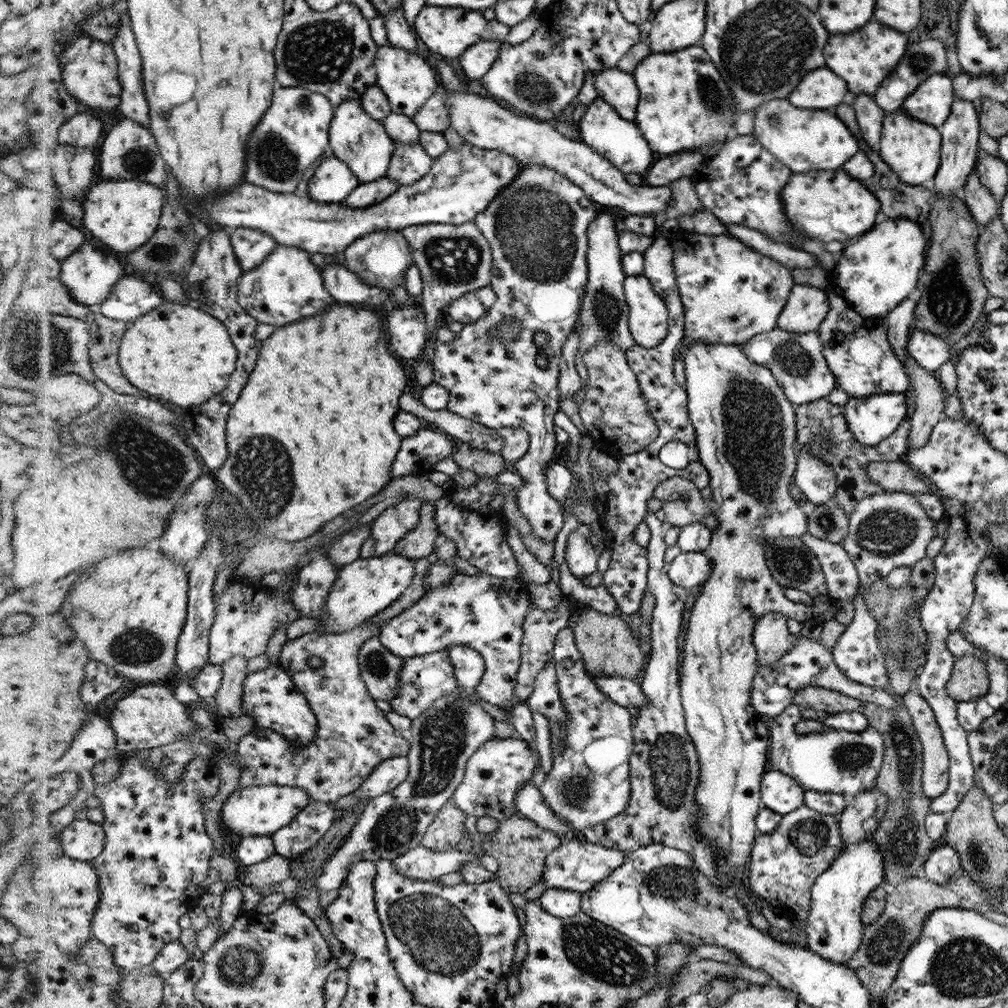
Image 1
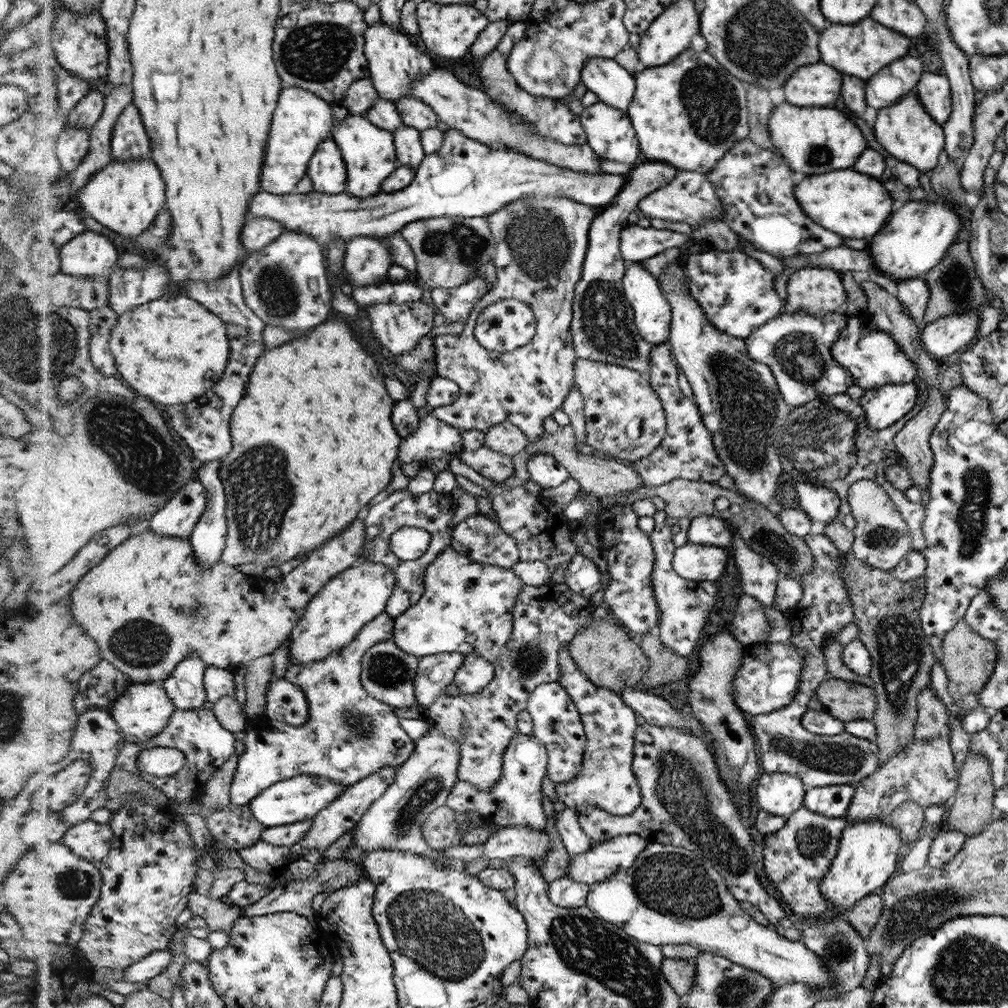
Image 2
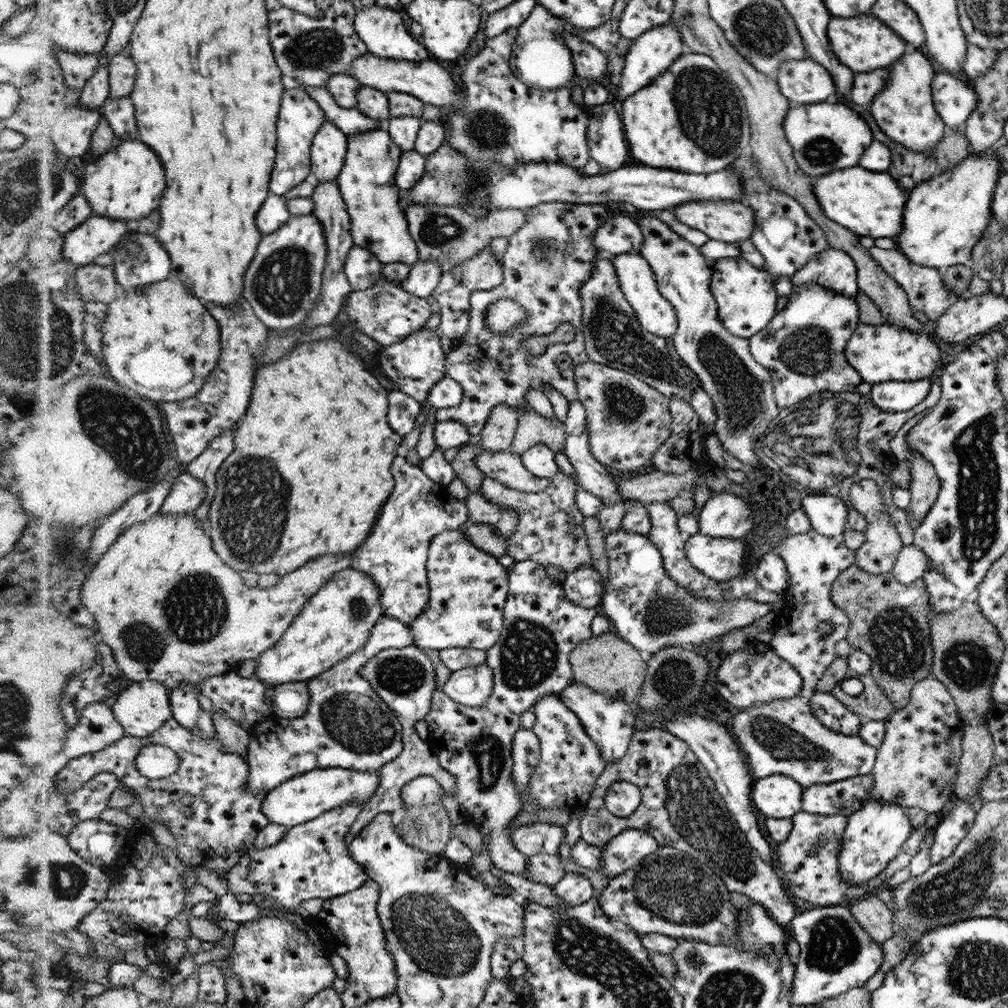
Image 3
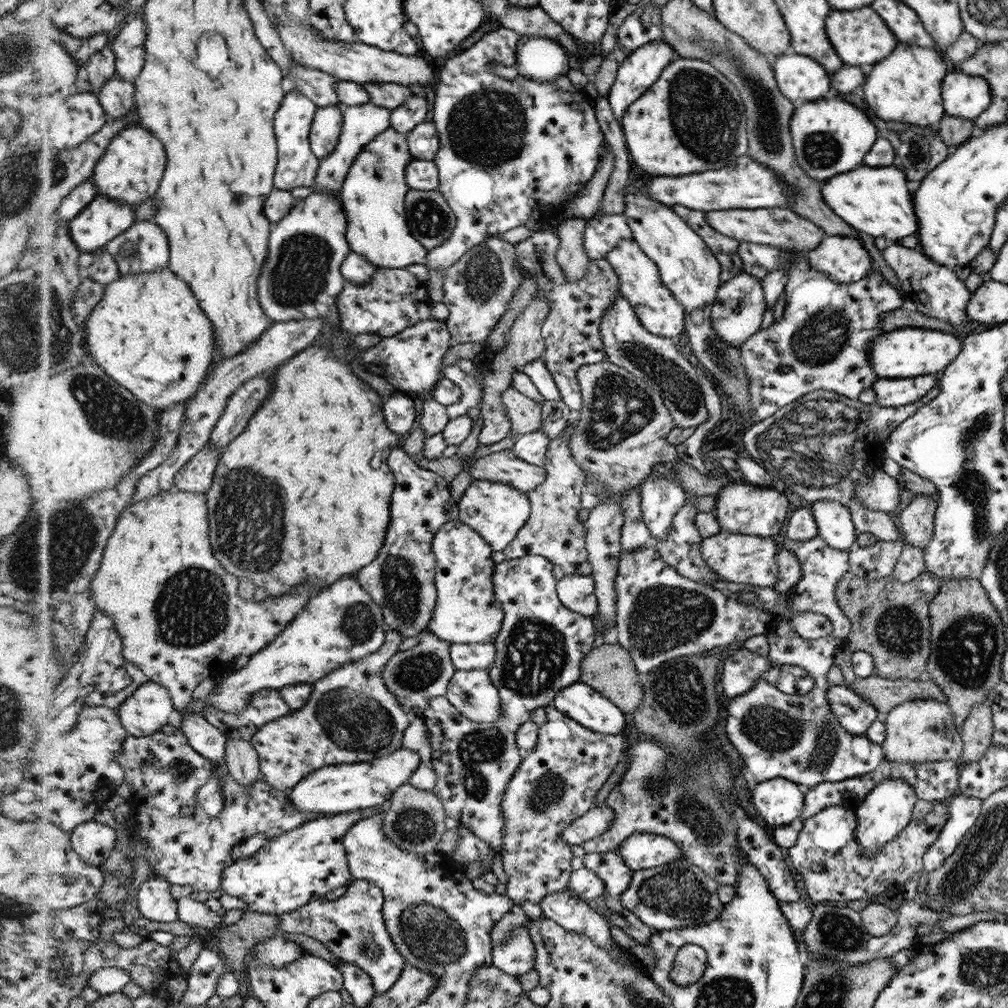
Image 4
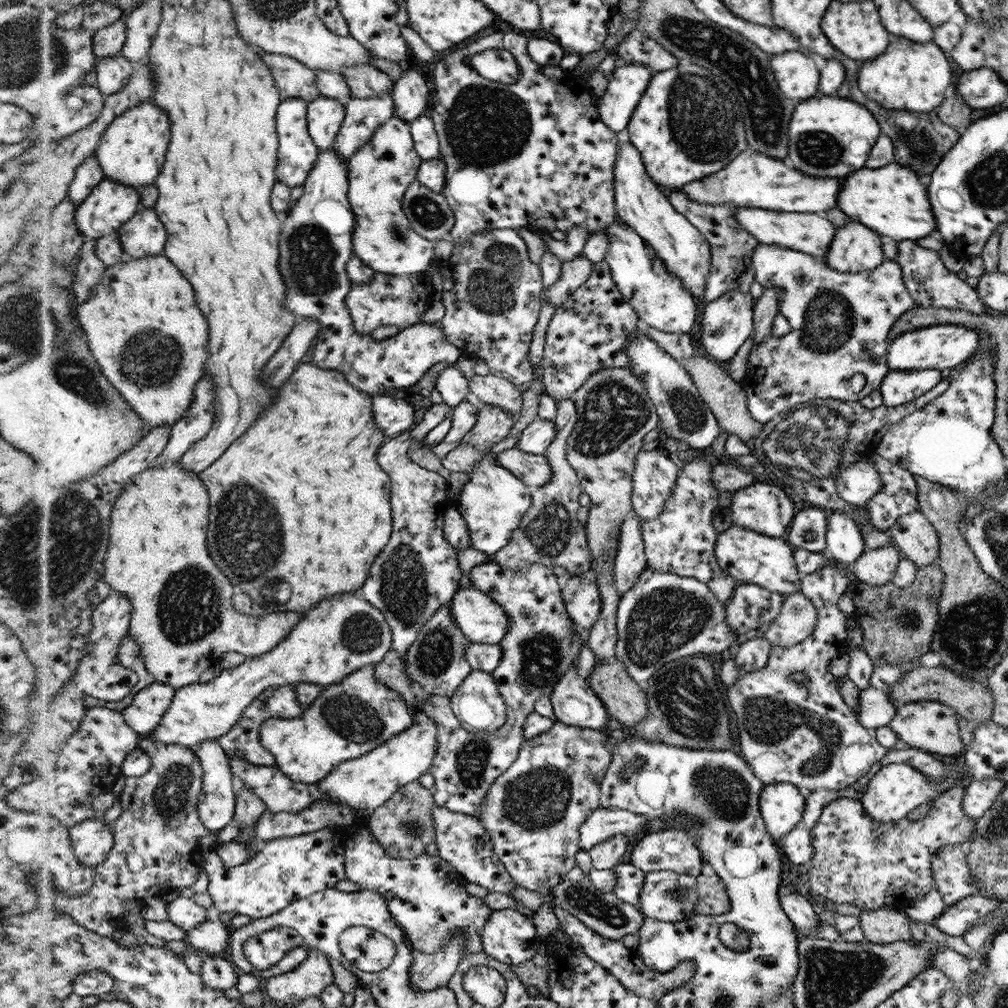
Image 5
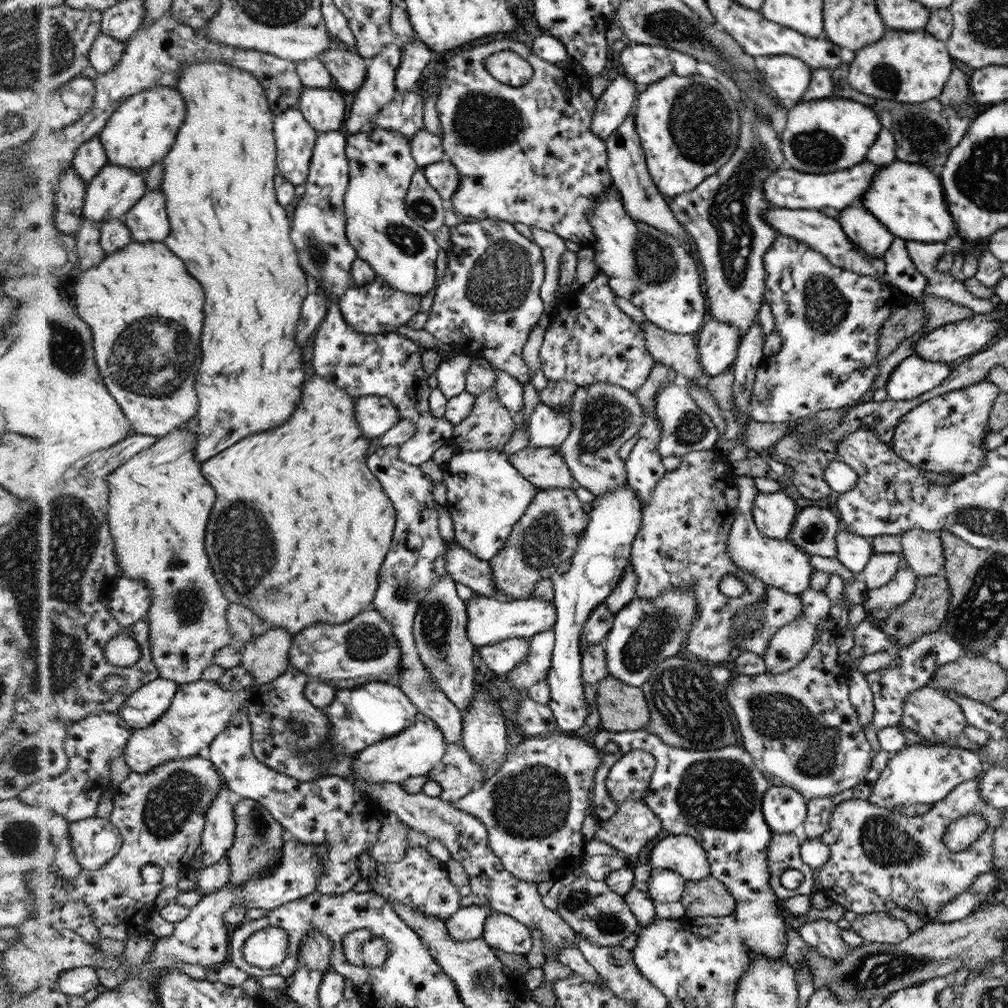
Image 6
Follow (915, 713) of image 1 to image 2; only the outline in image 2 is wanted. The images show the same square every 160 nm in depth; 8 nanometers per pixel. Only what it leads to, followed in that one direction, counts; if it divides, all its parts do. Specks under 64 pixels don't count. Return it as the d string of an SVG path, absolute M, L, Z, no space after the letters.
M929 686L918 696L918 720L915 722L915 740L910 745L902 748L900 754L886 763L879 765L879 769L856 785L856 794L849 802L848 814L844 817L848 824L868 821L887 820L894 812L900 809L906 802L917 802L918 806L944 806L949 805L954 794L959 788L958 772L954 766L955 750L952 748L951 715L947 705L935 693L935 689Z

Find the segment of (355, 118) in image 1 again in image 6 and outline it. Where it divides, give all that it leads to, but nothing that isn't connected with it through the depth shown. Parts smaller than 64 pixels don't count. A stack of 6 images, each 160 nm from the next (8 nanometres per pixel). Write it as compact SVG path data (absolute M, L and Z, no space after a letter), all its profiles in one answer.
M370 127L347 137L350 185L344 197L347 238L377 277L404 294L420 296L440 282L440 238L424 230L407 213L405 198L414 173L420 168L408 139L394 129Z

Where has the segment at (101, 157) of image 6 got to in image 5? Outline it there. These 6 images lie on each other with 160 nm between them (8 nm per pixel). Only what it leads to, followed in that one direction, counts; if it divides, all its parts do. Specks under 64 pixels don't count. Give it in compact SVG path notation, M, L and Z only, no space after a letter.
M94 155L90 157L77 172L76 180L72 183L69 197L74 200L74 204L82 206L84 201L92 196L94 189L102 184L107 178L107 173L103 169L102 162Z

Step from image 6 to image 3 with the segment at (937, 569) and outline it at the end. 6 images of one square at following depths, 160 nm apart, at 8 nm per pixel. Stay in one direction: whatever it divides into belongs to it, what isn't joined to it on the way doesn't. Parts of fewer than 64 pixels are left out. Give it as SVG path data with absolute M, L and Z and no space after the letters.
M918 451L912 453L912 467L909 468L912 480L911 501L905 509L916 526L932 508L939 493L939 478L934 465Z

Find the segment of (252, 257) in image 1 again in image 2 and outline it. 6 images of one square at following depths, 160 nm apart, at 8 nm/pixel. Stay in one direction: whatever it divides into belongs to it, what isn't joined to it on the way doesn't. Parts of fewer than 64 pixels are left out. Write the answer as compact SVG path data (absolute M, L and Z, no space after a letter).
M250 218L243 230L243 243L254 254L274 244L285 232L285 226L274 218Z

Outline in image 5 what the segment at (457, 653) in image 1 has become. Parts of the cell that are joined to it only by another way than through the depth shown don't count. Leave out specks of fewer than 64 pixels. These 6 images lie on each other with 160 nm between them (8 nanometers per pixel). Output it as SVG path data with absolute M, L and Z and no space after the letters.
M473 670L450 696L453 713L469 731L497 731L507 722L507 705L494 676Z

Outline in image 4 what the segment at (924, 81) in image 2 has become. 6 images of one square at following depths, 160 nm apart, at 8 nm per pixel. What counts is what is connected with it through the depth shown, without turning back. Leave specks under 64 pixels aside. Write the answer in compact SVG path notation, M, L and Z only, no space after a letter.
M962 72L947 74L942 84L947 114L974 121L993 100L986 78Z

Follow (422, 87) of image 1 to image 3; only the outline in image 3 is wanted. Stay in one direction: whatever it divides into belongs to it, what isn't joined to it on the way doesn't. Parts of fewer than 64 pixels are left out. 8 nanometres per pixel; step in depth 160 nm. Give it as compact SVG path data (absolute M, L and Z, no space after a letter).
M373 4L366 8L361 8L356 13L355 29L363 42L367 45L367 52L379 55L380 58L395 58L396 60L408 60L421 62L428 59L428 49L422 46L418 40L414 40L404 26L402 16L396 12L396 8L379 7Z

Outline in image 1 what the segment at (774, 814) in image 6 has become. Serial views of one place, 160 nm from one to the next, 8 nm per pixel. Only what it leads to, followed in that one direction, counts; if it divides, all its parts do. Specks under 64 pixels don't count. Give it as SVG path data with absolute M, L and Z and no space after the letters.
M769 771L763 779L762 796L764 807L778 814L786 815L800 809L804 790L790 775L782 771Z

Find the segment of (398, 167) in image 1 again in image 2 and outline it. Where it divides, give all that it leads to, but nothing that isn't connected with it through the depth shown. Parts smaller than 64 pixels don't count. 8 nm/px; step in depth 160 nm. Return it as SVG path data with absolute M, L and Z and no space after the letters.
M402 125L394 132L395 146L399 164L418 168L426 156L423 149L422 132L415 127Z

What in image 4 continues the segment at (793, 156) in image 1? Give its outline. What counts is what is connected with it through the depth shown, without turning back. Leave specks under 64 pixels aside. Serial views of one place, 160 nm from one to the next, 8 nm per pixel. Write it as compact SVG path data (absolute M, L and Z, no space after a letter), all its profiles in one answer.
M842 98L798 103L790 126L797 162L817 181L854 170L876 140L876 126L870 120L863 110Z

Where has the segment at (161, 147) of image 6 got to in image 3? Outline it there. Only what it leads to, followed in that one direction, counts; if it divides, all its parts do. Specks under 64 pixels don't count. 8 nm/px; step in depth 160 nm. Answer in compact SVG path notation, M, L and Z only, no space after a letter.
M141 139L119 141L108 154L84 167L82 193L95 207L95 214L136 223L161 208L167 193L167 166Z

